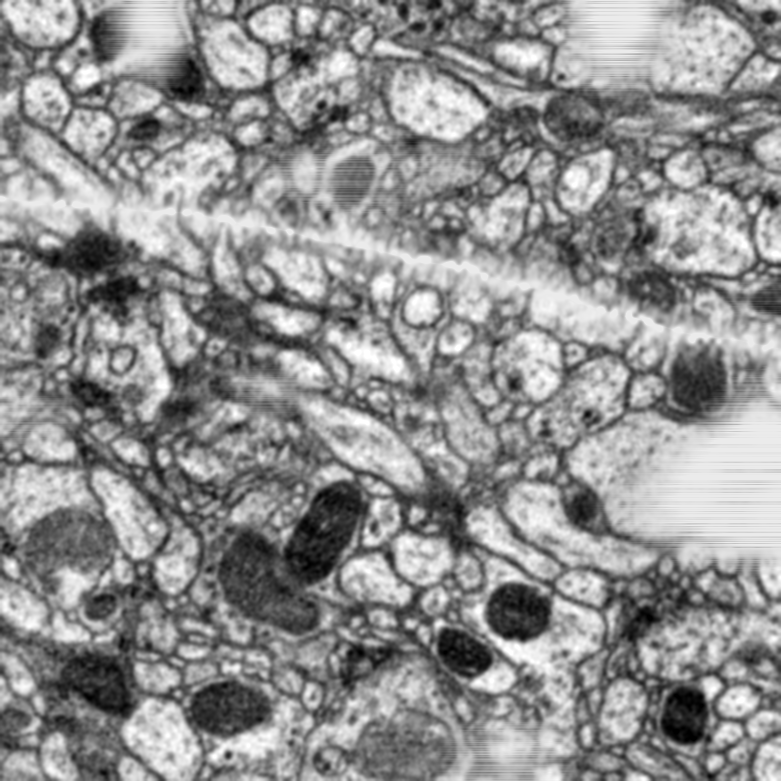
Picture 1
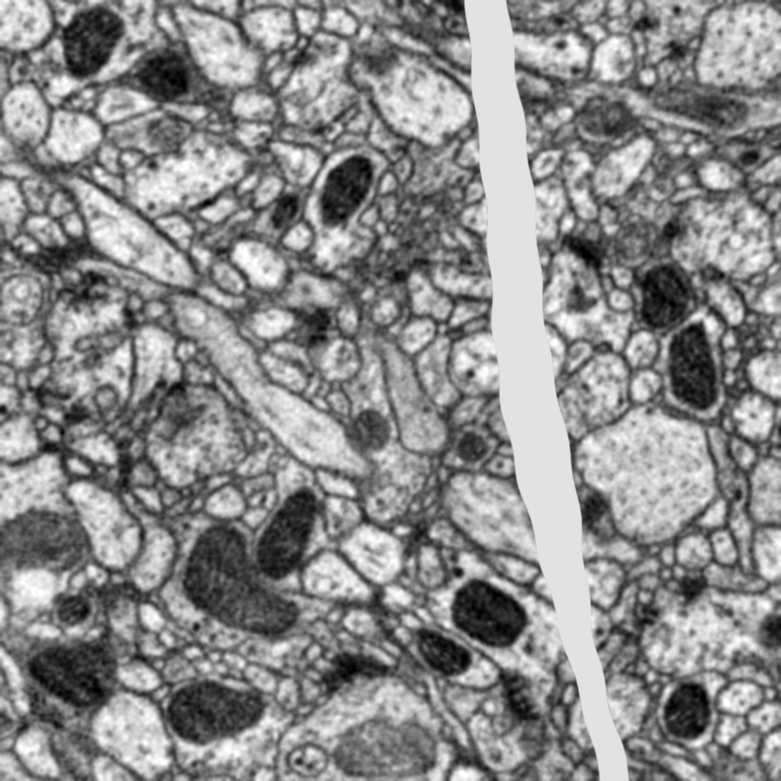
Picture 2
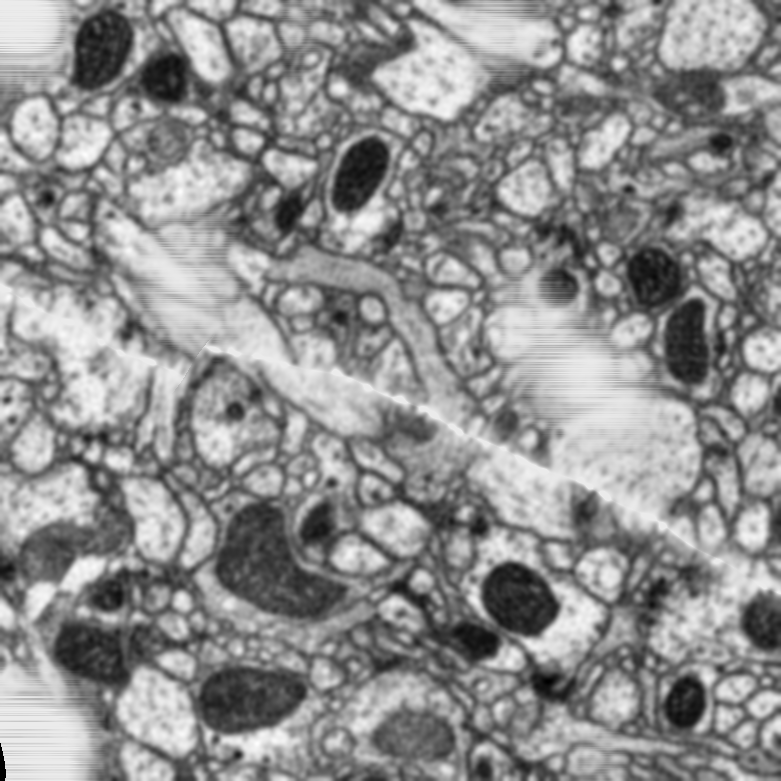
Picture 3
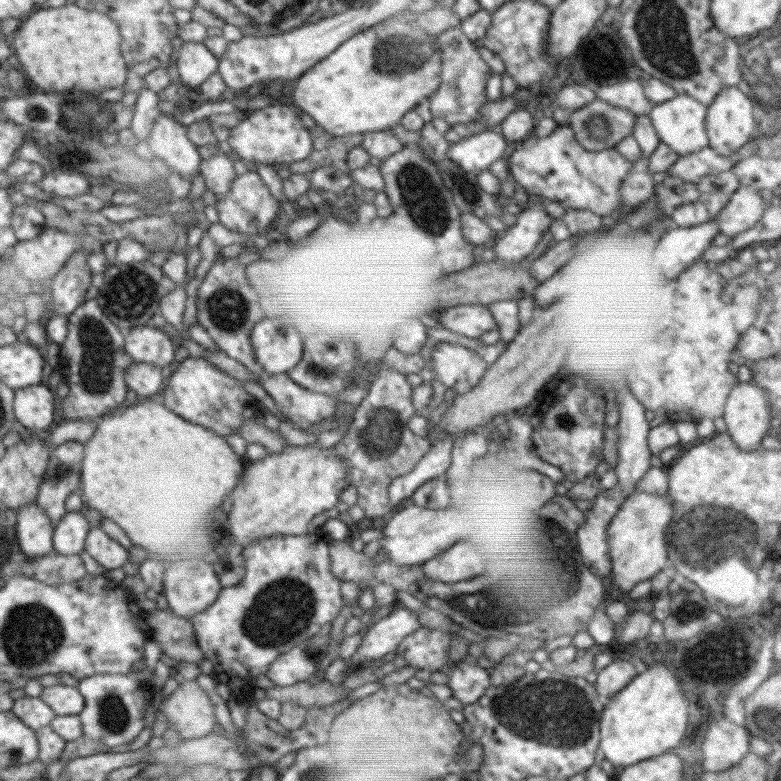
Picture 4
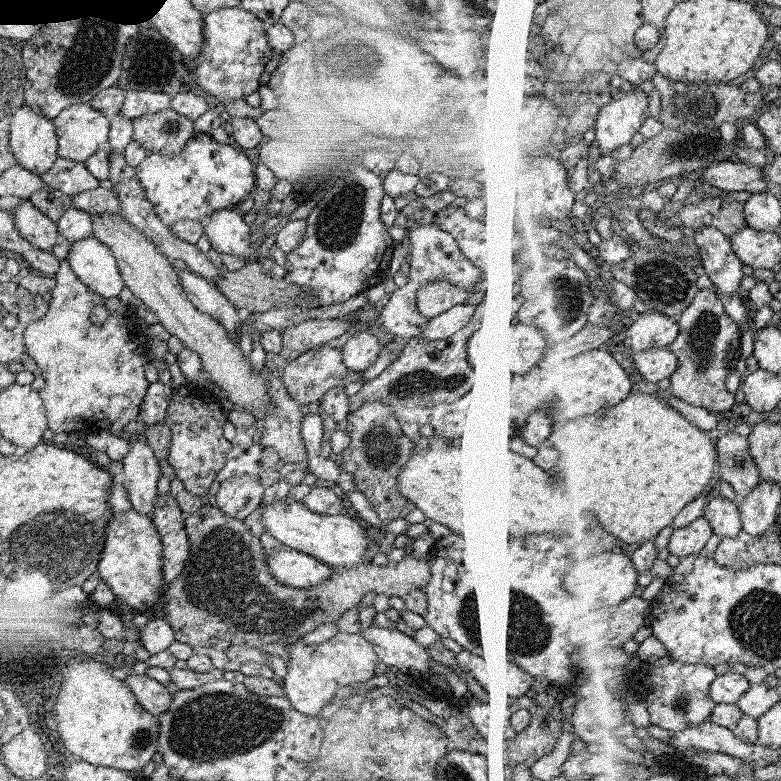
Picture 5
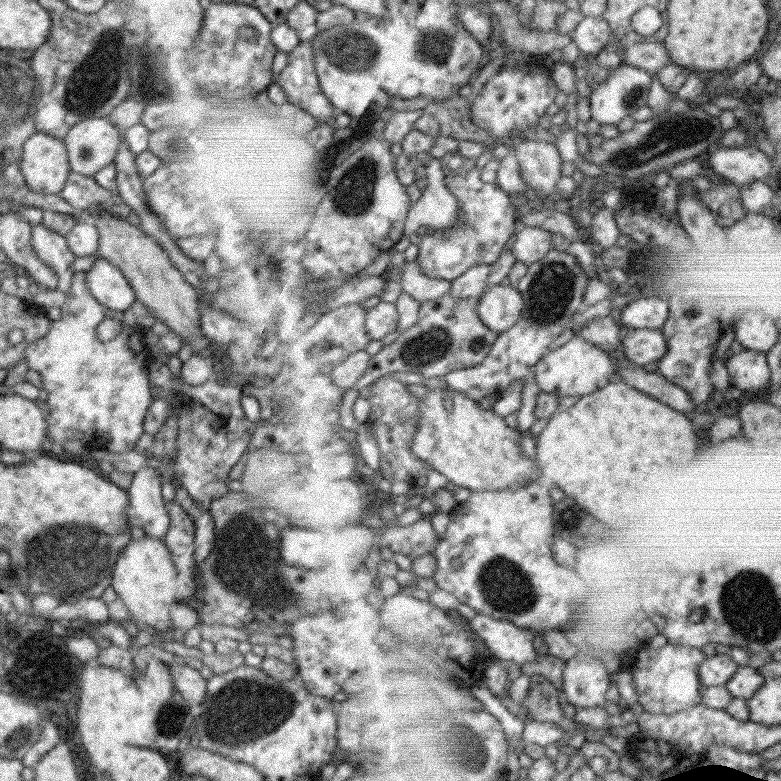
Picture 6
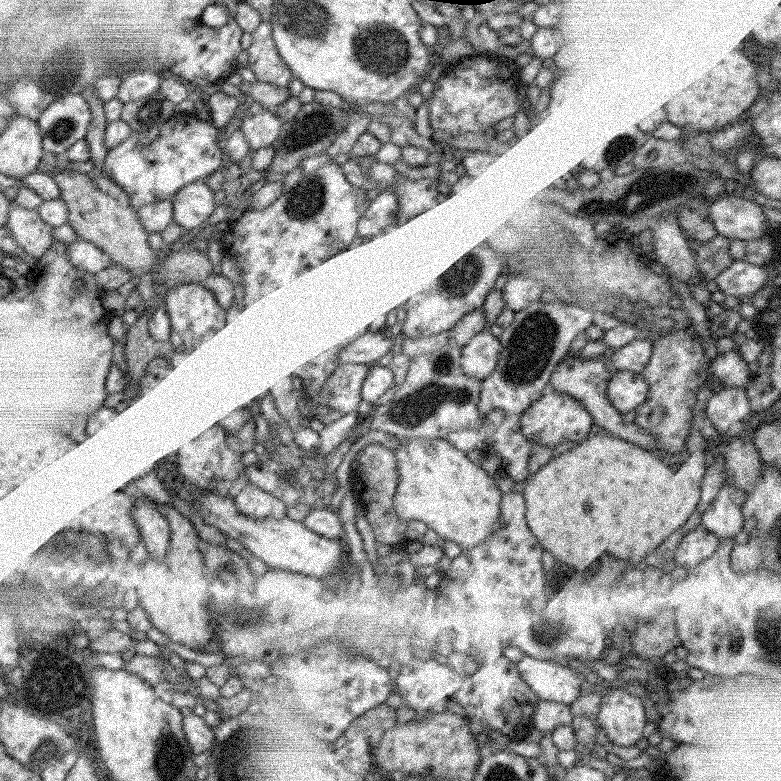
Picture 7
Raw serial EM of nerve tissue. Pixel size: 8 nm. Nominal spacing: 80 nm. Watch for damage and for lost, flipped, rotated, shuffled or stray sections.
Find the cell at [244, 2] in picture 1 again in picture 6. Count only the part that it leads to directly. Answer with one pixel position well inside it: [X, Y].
[276, 3]

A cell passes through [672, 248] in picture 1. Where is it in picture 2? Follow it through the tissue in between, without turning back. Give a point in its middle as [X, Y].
[728, 234]

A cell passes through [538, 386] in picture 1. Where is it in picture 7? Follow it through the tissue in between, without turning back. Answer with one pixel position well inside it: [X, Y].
[480, 356]

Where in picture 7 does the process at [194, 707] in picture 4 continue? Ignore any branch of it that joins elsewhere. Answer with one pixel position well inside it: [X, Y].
[622, 718]

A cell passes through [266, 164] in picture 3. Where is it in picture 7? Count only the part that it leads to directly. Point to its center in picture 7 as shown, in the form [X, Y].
[262, 127]

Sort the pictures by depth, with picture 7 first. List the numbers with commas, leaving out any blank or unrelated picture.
7, 6, 5, 4, 3, 2, 1

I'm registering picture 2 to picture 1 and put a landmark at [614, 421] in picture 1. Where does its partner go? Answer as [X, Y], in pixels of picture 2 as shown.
[619, 416]

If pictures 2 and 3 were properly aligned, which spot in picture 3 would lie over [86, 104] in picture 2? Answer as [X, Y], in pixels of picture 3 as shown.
[97, 111]

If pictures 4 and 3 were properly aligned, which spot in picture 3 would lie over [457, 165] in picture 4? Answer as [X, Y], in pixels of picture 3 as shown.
[306, 177]

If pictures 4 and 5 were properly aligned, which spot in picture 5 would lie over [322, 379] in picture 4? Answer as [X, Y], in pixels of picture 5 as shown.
[443, 389]

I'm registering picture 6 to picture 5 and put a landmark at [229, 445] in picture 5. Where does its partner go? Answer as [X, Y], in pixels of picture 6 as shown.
[253, 428]

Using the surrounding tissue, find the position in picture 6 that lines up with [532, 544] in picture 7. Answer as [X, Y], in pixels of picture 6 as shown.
[542, 486]

